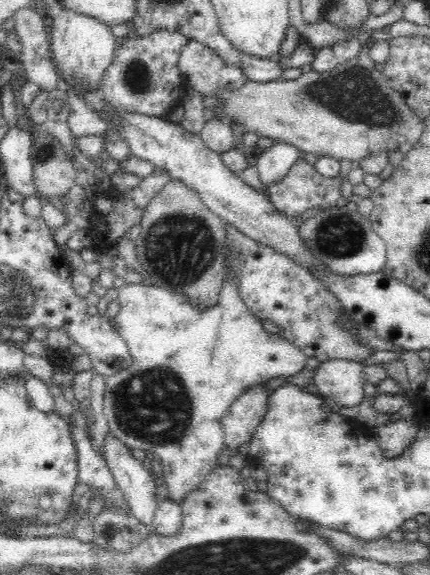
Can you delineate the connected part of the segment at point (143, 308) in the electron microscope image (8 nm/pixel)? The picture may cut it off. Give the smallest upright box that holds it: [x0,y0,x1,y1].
[104,245,307,504]

